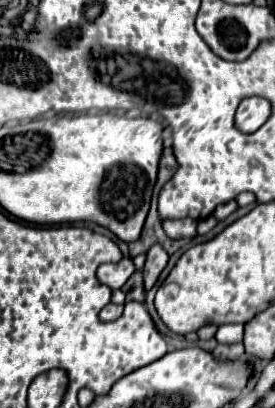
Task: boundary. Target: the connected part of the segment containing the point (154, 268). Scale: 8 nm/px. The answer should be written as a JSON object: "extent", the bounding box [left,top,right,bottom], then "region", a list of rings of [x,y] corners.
{"extent":[143,245,169,291],"region":[[[155,245],[155,247],[149,249],[149,253],[147,253],[147,261],[145,261],[145,267],[143,267],[145,291],[149,291],[149,289],[157,283],[161,271],[163,271],[165,265],[167,265],[167,259],[169,259],[169,257],[167,257],[167,253],[165,253],[163,247]]]}

